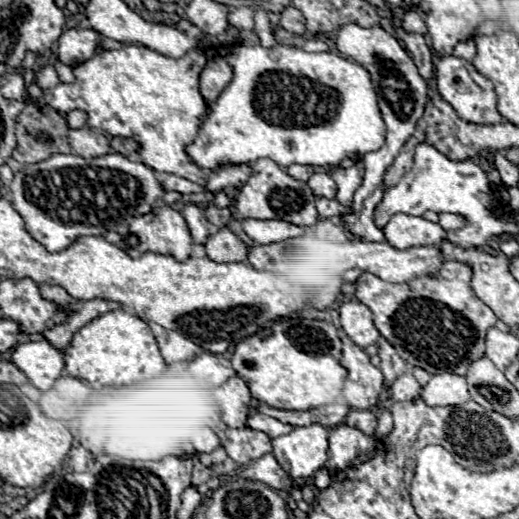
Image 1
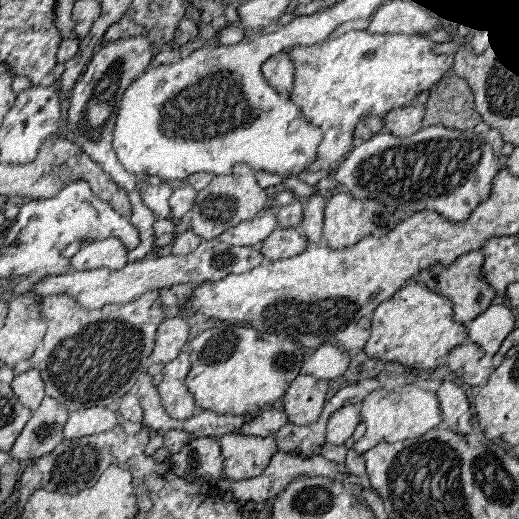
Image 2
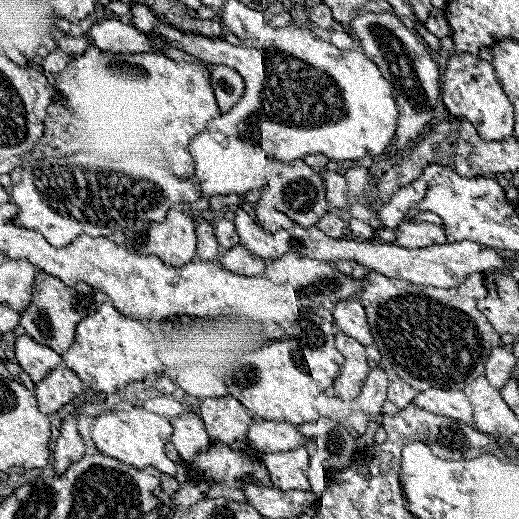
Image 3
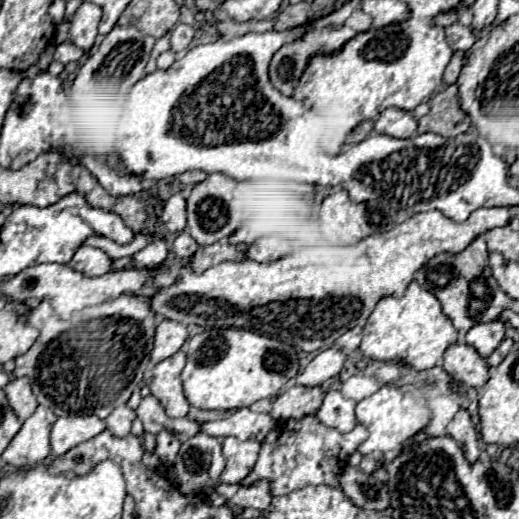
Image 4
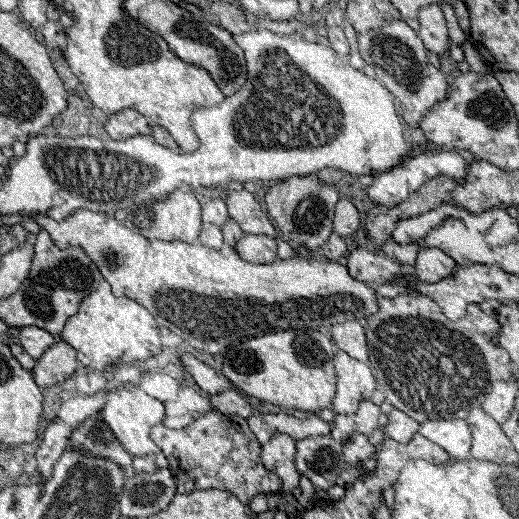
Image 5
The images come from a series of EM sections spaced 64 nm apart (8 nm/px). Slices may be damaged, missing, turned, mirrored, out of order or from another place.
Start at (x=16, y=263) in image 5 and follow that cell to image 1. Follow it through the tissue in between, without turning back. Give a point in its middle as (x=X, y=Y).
(x=2, y=336)

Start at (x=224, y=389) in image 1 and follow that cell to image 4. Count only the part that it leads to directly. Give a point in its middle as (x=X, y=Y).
(x=299, y=401)

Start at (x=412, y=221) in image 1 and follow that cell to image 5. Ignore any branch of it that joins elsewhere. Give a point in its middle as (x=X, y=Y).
(x=432, y=266)

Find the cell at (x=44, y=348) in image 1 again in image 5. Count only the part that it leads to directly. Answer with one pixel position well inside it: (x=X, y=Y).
(x=33, y=341)

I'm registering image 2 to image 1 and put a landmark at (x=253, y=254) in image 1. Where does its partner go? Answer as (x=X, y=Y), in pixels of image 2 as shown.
(x=264, y=253)

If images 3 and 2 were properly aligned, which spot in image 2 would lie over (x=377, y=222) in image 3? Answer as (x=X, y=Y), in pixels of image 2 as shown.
(x=139, y=242)

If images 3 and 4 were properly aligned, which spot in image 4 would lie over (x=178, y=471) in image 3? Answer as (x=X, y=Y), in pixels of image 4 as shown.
(x=352, y=452)

